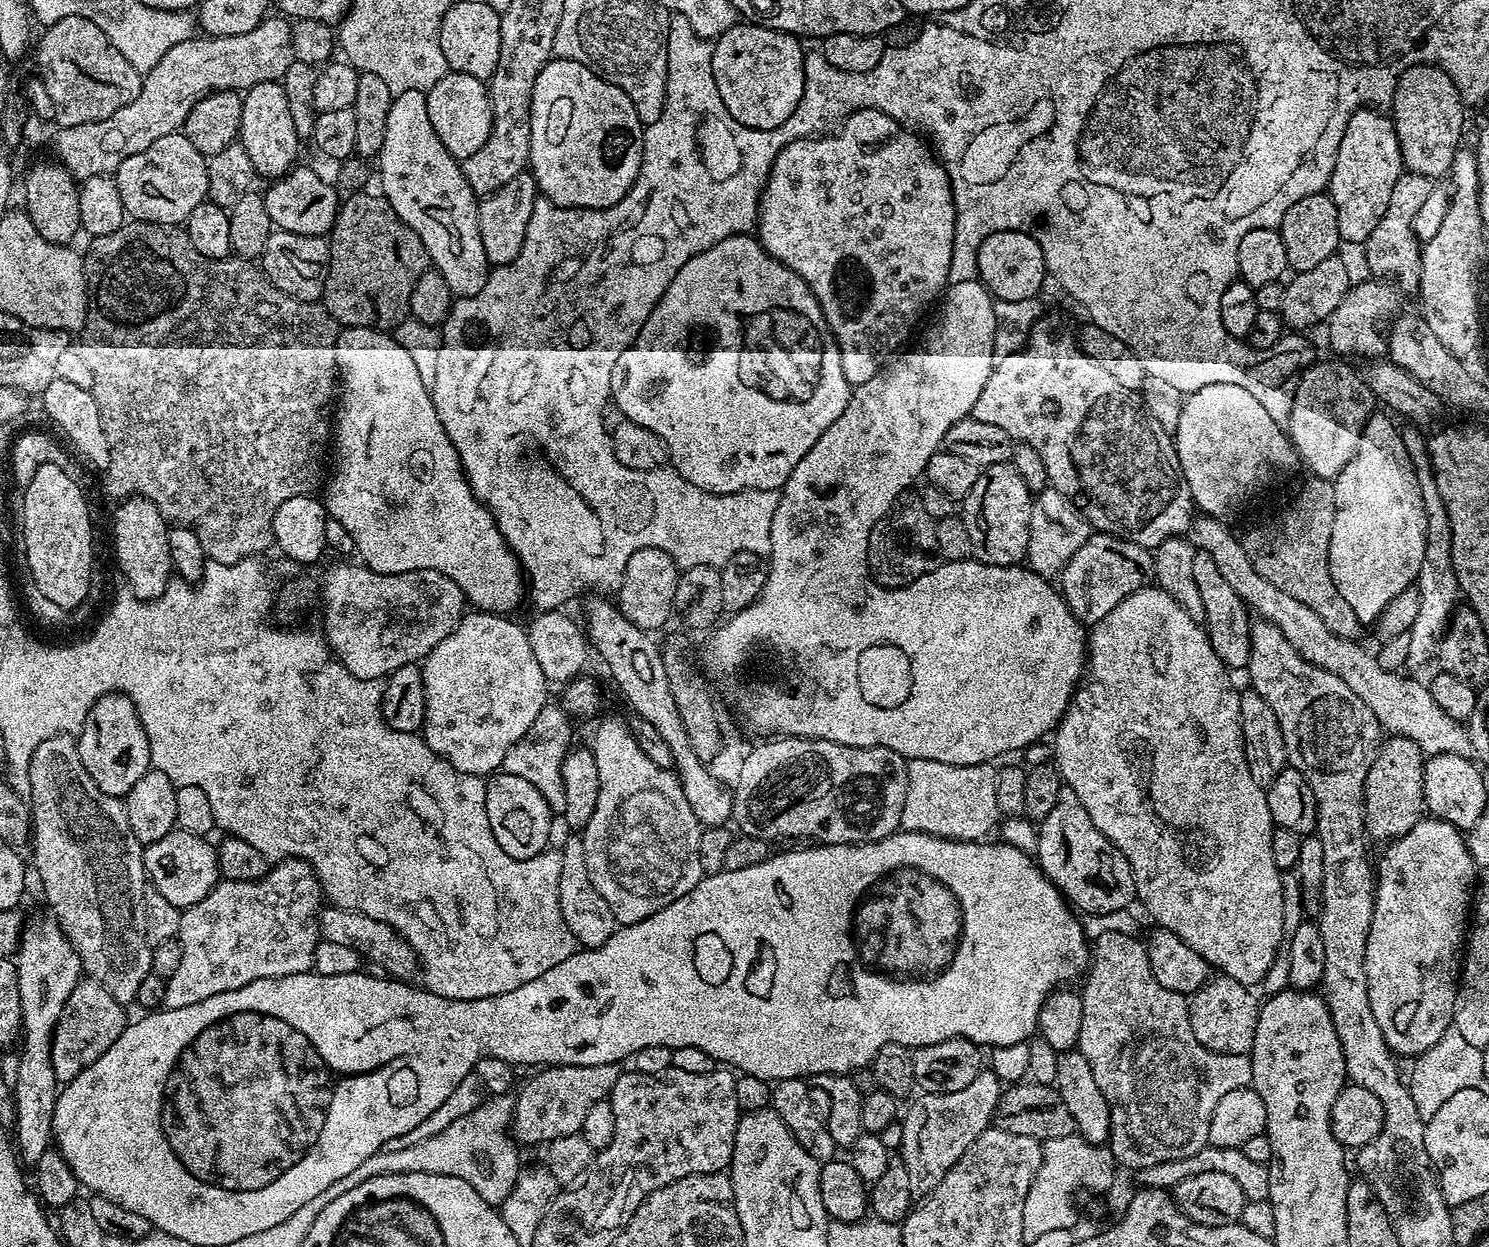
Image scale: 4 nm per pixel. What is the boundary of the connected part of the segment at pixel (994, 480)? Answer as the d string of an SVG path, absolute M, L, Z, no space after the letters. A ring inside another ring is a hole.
M1011 462L983 469L970 494L962 501L966 530L970 530L972 556L983 564L1007 568L1019 565L1028 554L1033 499L1033 493L1028 491L1022 475Z

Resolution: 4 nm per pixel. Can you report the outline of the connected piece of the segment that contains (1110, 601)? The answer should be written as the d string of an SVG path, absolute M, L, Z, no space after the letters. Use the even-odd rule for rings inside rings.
M1093 531L1088 541L1066 562L1058 577L1058 588L1068 604L1068 609L1078 617L1081 624L1097 624L1118 602L1130 598L1139 588L1153 579L1152 552L1138 546L1132 540L1123 540L1105 532Z

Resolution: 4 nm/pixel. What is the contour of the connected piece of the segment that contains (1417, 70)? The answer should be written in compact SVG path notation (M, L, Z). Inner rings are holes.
M1415 64L1398 78L1390 105L1390 119L1398 134L1398 146L1404 159L1404 167L1409 172L1429 178L1447 177L1457 152L1461 151L1460 135L1464 132L1464 111L1466 105L1454 77L1434 64Z

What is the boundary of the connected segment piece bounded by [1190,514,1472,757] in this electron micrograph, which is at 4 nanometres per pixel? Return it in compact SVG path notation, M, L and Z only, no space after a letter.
M1200 514L1193 519L1190 532L1197 549L1214 558L1222 578L1230 582L1234 592L1259 619L1269 620L1271 624L1278 626L1282 634L1286 634L1290 646L1294 646L1294 650L1298 650L1298 654L1306 658L1306 662L1322 670L1330 670L1330 674L1338 674L1338 678L1342 678L1342 682L1346 682L1346 686L1350 686L1350 690L1354 690L1354 694L1358 694L1358 698L1362 698L1362 702L1370 706L1374 718L1385 733L1405 736L1416 742L1425 757L1438 754L1472 756L1467 727L1461 721L1450 718L1450 714L1446 714L1446 710L1442 710L1442 706L1434 702L1427 683L1413 679L1403 671L1382 670L1375 655L1371 651L1367 652L1363 643L1334 634L1334 630L1330 630L1330 626L1326 626L1326 622L1322 622L1322 618L1318 618L1318 614L1310 610L1310 606L1303 605L1296 598L1290 598L1290 594L1278 590L1278 586L1270 582L1260 584L1258 570L1254 570L1254 562L1250 562L1241 537L1235 536L1224 524L1227 523L1223 519Z

